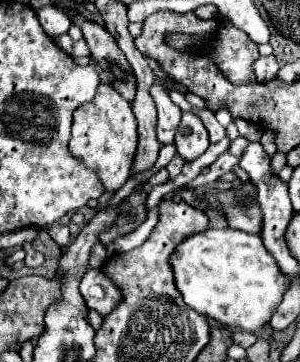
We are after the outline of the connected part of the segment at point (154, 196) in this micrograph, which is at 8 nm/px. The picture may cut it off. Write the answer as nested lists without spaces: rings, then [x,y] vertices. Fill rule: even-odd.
[[[167,182],[167,184],[163,184],[163,186],[155,186],[149,194],[147,194],[147,210],[151,210],[151,208],[155,208],[159,202],[161,202],[161,198],[165,196],[165,194],[169,194],[169,192],[173,192],[173,190],[177,190],[177,184],[175,182]]]

